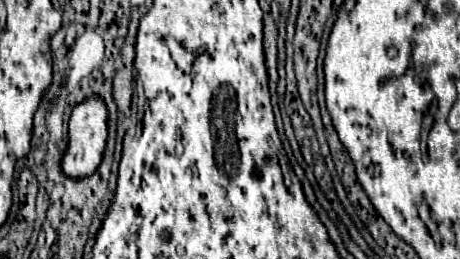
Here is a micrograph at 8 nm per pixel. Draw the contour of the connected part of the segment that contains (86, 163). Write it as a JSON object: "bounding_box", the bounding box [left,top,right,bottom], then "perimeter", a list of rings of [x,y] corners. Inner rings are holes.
{"bounding_box":[62,97,106,179],"perimeter":[[[92,97],[86,99],[84,103],[76,105],[72,109],[70,115],[70,123],[68,123],[68,147],[66,153],[62,157],[62,173],[70,179],[82,179],[86,175],[92,175],[98,169],[98,163],[102,161],[102,153],[104,153],[104,145],[106,145],[106,107],[102,103],[102,99]]]}

